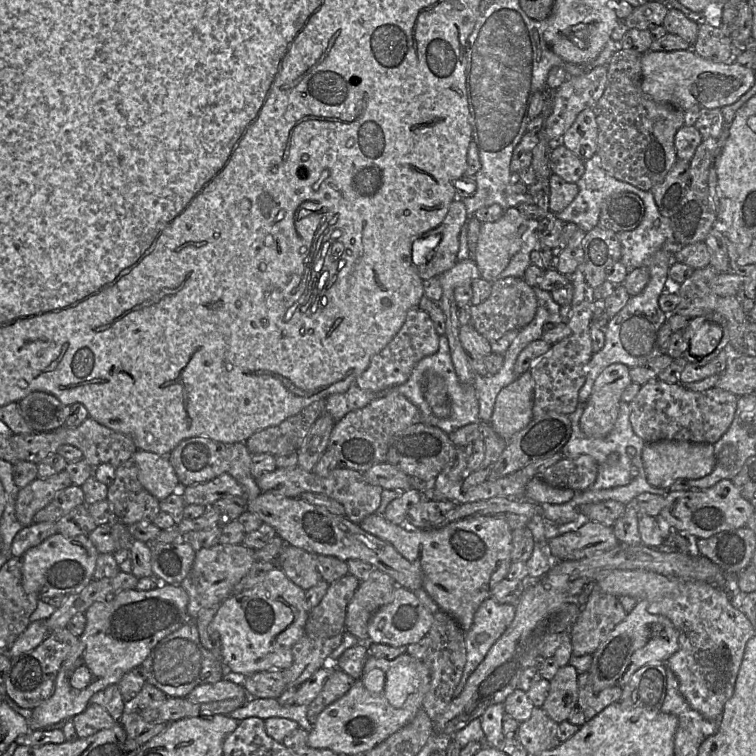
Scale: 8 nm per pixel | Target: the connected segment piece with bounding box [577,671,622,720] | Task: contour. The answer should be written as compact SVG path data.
M588 671L578 674L578 702L587 720L594 718L607 706L619 702L622 688L612 686L600 692L595 692L591 685Z

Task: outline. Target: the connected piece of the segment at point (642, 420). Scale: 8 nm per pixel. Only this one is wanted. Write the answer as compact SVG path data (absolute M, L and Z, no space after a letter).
M660 379L642 385L629 403L634 433L645 443L681 441L716 443L729 429L737 408L738 396L714 387L702 392L686 390L681 383L669 384Z

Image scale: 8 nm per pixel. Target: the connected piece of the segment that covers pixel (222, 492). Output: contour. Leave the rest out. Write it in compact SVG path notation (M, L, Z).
M223 473L208 482L186 486L181 490L186 505L211 506L226 496L245 495L241 485L228 473Z

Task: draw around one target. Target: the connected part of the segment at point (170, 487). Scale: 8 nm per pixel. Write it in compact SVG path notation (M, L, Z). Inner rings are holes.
M137 450L132 458L138 467L138 478L142 486L158 500L163 500L179 490L179 480L167 456L145 450Z

